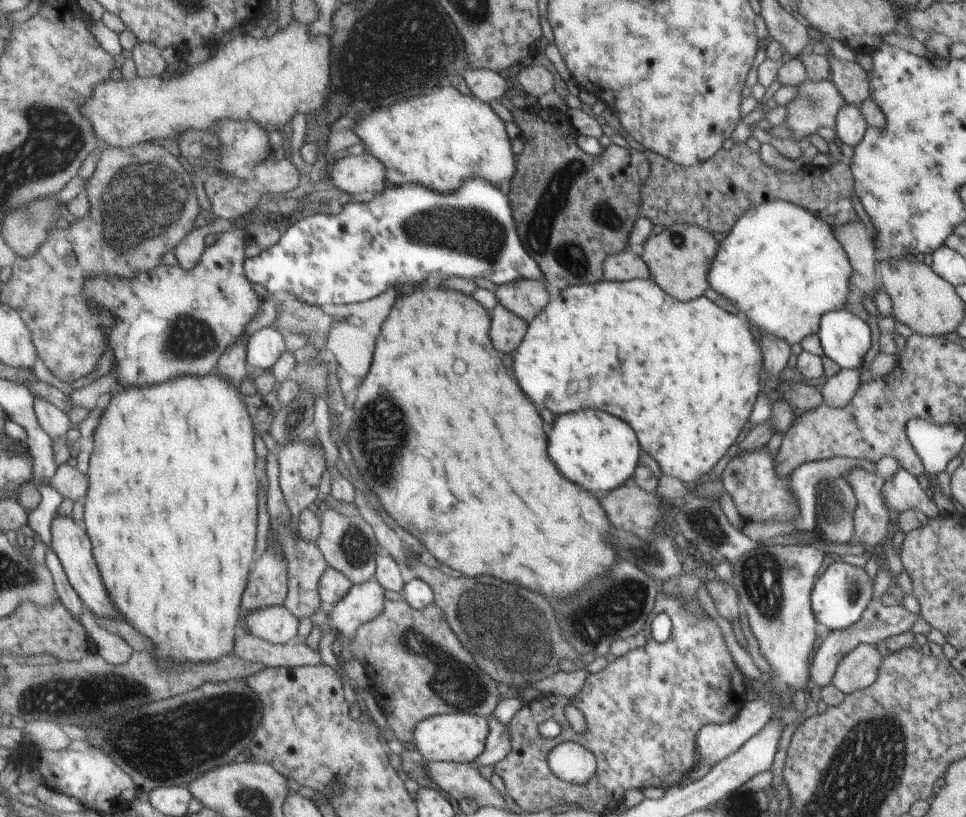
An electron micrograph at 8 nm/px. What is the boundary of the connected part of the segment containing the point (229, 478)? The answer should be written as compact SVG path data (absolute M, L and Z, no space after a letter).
M216 371L209 372L207 376L179 376L179 380L173 380L169 384L161 384L161 386L155 386L155 388L135 388L135 390L127 390L125 388L112 394L110 403L105 407L99 425L94 433L94 449L90 456L90 468L88 470L89 478L89 490L87 490L87 497L84 501L84 518L83 526L86 528L89 538L94 548L94 556L101 568L101 574L103 574L103 580L105 580L105 586L109 588L109 594L113 596L113 602L115 606L119 606L117 610L123 612L121 616L127 620L133 628L138 630L141 634L145 635L151 640L156 647L152 654L155 654L159 658L159 664L167 668L167 664L171 666L173 662L177 664L204 664L213 662L213 660L221 660L225 656L230 656L233 653L233 646L236 644L236 637L240 632L241 625L241 598L243 598L243 592L248 591L249 574L252 575L252 570L256 563L253 561L255 556L255 550L257 550L257 522L259 522L259 476L257 470L257 452L255 452L255 428L253 426L253 418L247 410L247 399L244 398L245 394L241 391L241 388L237 388L235 384L227 376L221 376Z

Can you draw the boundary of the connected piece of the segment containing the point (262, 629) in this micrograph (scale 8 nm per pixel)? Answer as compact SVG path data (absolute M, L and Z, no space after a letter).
M285 606L259 608L247 614L245 623L251 635L275 645L298 641L299 618Z

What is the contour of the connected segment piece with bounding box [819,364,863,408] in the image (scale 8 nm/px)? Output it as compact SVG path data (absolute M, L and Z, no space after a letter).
M861 364L861 368L840 369L837 374L827 378L826 383L819 388L822 403L829 406L832 405L833 408L843 408L845 404L849 404L849 400L853 398L853 394L855 394L855 390L857 389L862 367L863 364Z

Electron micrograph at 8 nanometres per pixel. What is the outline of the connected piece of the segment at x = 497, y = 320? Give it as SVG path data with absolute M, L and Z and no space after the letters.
M496 302L491 313L493 348L497 348L503 354L511 354L519 346L523 334L527 331L528 324L515 313L505 310L499 302Z

